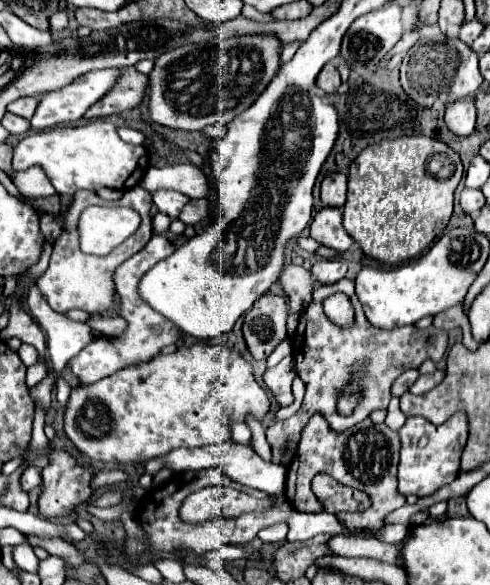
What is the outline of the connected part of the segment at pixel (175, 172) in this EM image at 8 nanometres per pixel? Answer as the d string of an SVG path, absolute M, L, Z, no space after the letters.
M186 162L186 164L166 164L162 168L148 168L140 186L148 192L158 188L170 188L182 192L188 198L206 198L210 192L204 172Z

